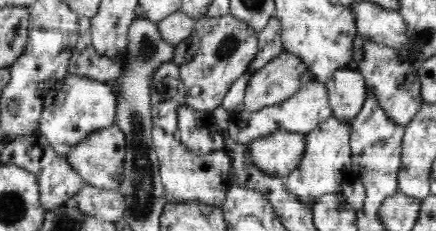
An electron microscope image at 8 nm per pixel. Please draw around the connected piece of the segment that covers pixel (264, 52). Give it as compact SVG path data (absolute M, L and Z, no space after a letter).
M273 17L258 35L258 50L254 60L250 62L247 72L252 75L261 70L268 62L284 51L281 41L281 22Z

